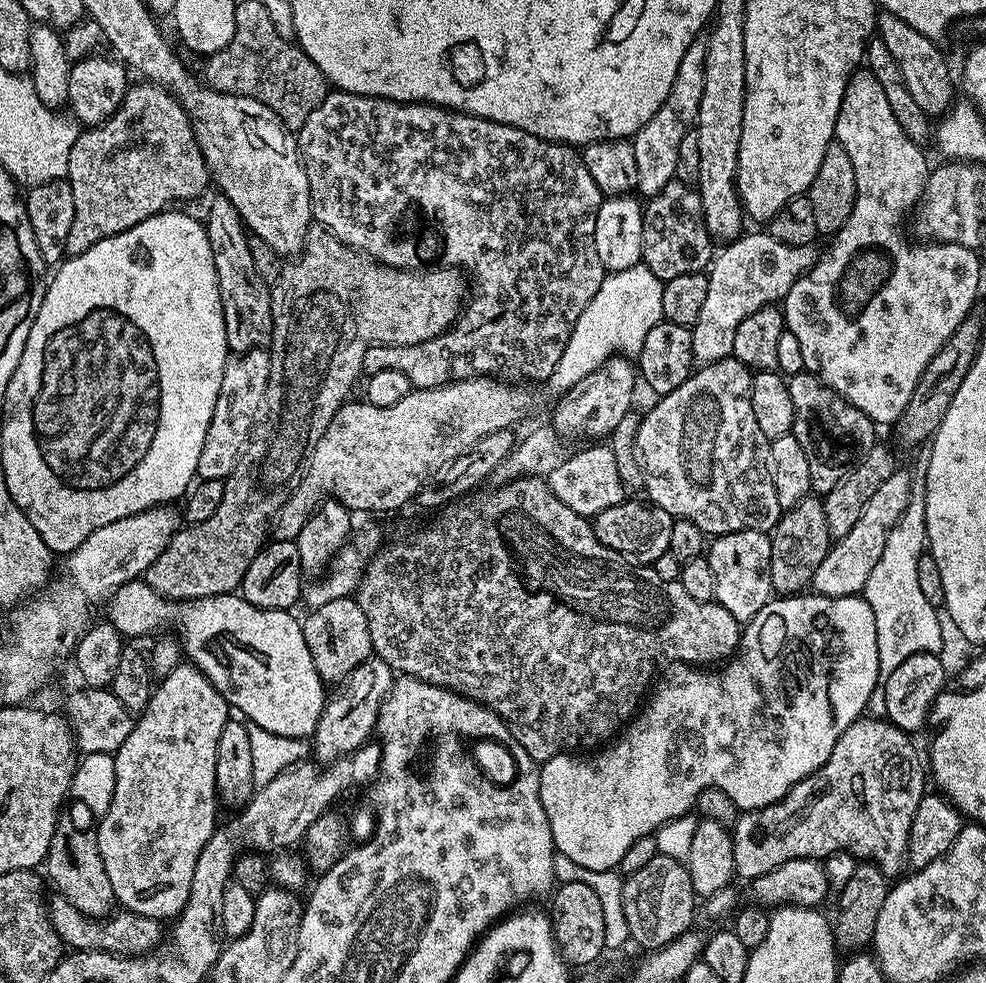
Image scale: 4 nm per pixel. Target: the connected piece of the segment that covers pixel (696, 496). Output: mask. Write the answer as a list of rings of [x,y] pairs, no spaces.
[[[734,358],[719,360],[713,364],[697,367],[688,380],[682,382],[682,386],[678,386],[678,390],[670,390],[670,394],[659,397],[655,401],[657,404],[648,413],[646,411],[643,413],[640,429],[636,435],[636,450],[640,454],[640,465],[644,467],[644,492],[647,499],[655,507],[669,512],[673,518],[694,522],[694,526],[698,526],[712,538],[725,536],[731,532],[741,532],[742,530],[771,533],[782,515],[778,494],[774,494],[772,470],[768,459],[770,441],[766,438],[766,434],[762,434],[762,429],[758,427],[758,422],[754,418],[754,406],[750,406],[753,375],[753,369],[748,368]]]

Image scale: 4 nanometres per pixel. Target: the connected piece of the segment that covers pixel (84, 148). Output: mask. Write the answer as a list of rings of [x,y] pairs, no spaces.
[[[151,82],[139,83],[133,83],[129,87],[128,93],[124,96],[122,106],[118,106],[118,110],[109,120],[81,131],[80,137],[74,142],[74,150],[70,150],[70,166],[68,167],[66,179],[70,190],[74,190],[74,223],[70,226],[70,238],[66,240],[66,253],[68,256],[82,254],[86,250],[90,250],[90,246],[94,246],[94,242],[102,242],[102,238],[117,236],[119,232],[125,232],[134,226],[138,226],[138,222],[142,222],[151,216],[156,216],[169,206],[175,205],[172,204],[175,200],[192,200],[195,196],[202,195],[207,190],[208,184],[210,188],[210,173],[206,162],[202,158],[202,150],[198,146],[196,135],[192,129],[192,120],[186,114],[186,110],[162,85]]]

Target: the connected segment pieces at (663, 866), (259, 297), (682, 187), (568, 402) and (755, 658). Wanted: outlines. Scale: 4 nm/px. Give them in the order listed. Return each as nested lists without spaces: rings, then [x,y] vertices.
[[[652,854],[632,877],[624,880],[622,905],[631,943],[641,944],[644,950],[664,948],[674,942],[693,927],[696,912],[698,916],[698,897],[687,867],[679,860],[659,854]]]
[[[216,194],[212,205],[208,208],[206,219],[210,250],[214,254],[214,266],[218,274],[218,286],[222,298],[222,310],[226,322],[226,342],[233,353],[249,352],[255,348],[267,349],[272,343],[272,293],[267,282],[262,280],[254,264],[254,257],[250,250],[250,233],[244,226],[244,219],[238,214],[234,202],[222,194]]]
[[[673,178],[657,196],[643,205],[642,263],[660,280],[678,278],[678,274],[704,272],[714,259],[714,237],[708,232],[702,210],[702,198],[693,185]]]
[[[613,358],[608,360],[597,372],[586,374],[586,378],[582,378],[582,382],[578,382],[571,390],[563,393],[557,399],[560,401],[557,402],[556,409],[552,412],[551,427],[555,428],[557,436],[561,438],[567,438],[567,436],[607,437],[614,430],[614,426],[618,426],[618,422],[622,422],[622,418],[626,418],[626,414],[633,411],[632,395],[636,392],[636,384],[638,388],[638,372],[631,359]]]
[[[793,594],[773,598],[766,606],[762,606],[762,610],[758,610],[758,614],[754,614],[752,620],[743,625],[740,646],[723,668],[724,673],[720,673],[691,664],[669,663],[663,669],[664,677],[662,672],[659,679],[655,681],[654,691],[651,693],[652,701],[650,696],[639,715],[623,729],[619,739],[600,750],[605,752],[565,754],[545,760],[539,765],[542,810],[546,810],[546,818],[550,822],[550,834],[556,843],[557,852],[566,854],[566,858],[578,862],[578,865],[584,866],[587,870],[616,870],[621,867],[619,864],[623,862],[624,855],[643,836],[651,837],[666,822],[679,816],[689,815],[696,807],[699,794],[707,788],[722,790],[740,810],[765,808],[778,803],[794,785],[802,782],[802,778],[814,774],[816,768],[824,765],[826,758],[830,758],[830,750],[834,750],[834,742],[838,742],[838,738],[842,738],[845,730],[858,718],[857,713],[844,712],[844,708],[864,708],[871,702],[875,692],[877,695],[882,677],[878,670],[878,626],[874,618],[874,610],[870,610],[870,606],[860,594],[854,596]]]

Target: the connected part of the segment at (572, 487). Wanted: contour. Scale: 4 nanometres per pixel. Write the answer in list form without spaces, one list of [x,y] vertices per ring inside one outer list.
[[[604,442],[593,444],[596,444],[593,448],[584,448],[573,456],[565,455],[560,465],[546,477],[556,498],[561,499],[565,506],[570,506],[574,514],[589,518],[595,518],[602,510],[610,510],[610,506],[623,504],[626,499],[626,489],[614,450]]]

